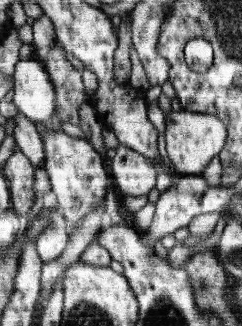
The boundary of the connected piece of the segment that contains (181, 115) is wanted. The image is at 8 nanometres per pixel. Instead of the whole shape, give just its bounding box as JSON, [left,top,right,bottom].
[165,111,226,175]

